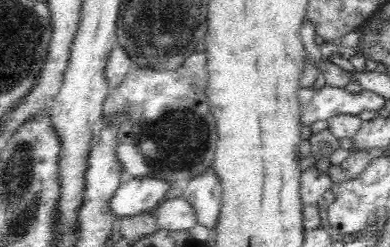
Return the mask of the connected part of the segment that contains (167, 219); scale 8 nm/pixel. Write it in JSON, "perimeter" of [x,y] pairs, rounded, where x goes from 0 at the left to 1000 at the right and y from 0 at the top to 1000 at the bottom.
{"perimeter":[[[441,785],[387,862],[397,874],[405,927],[423,935],[482,931],[505,907],[503,862],[462,785]]]}

